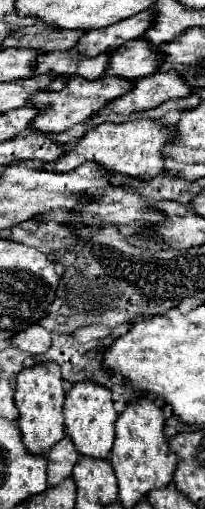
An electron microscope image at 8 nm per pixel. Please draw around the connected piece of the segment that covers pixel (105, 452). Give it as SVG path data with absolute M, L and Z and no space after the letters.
M83 381L81 385L73 385L69 395L65 397L63 405L63 415L65 415L65 433L73 441L75 449L93 459L107 459L111 449L113 449L113 439L115 439L115 421L117 413L113 407L111 391L93 383Z

